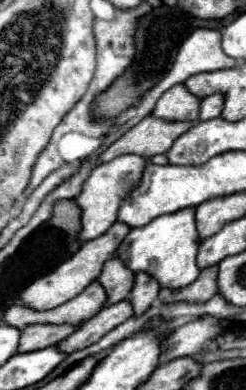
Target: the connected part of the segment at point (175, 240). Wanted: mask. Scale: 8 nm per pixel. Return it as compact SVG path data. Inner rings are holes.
M187 208L187 210L159 216L143 228L133 228L125 236L125 240L119 244L115 256L121 258L129 270L145 272L151 278L155 278L161 288L179 290L179 288L189 286L201 272L195 264L199 242L197 242L193 216L195 216L195 208Z

